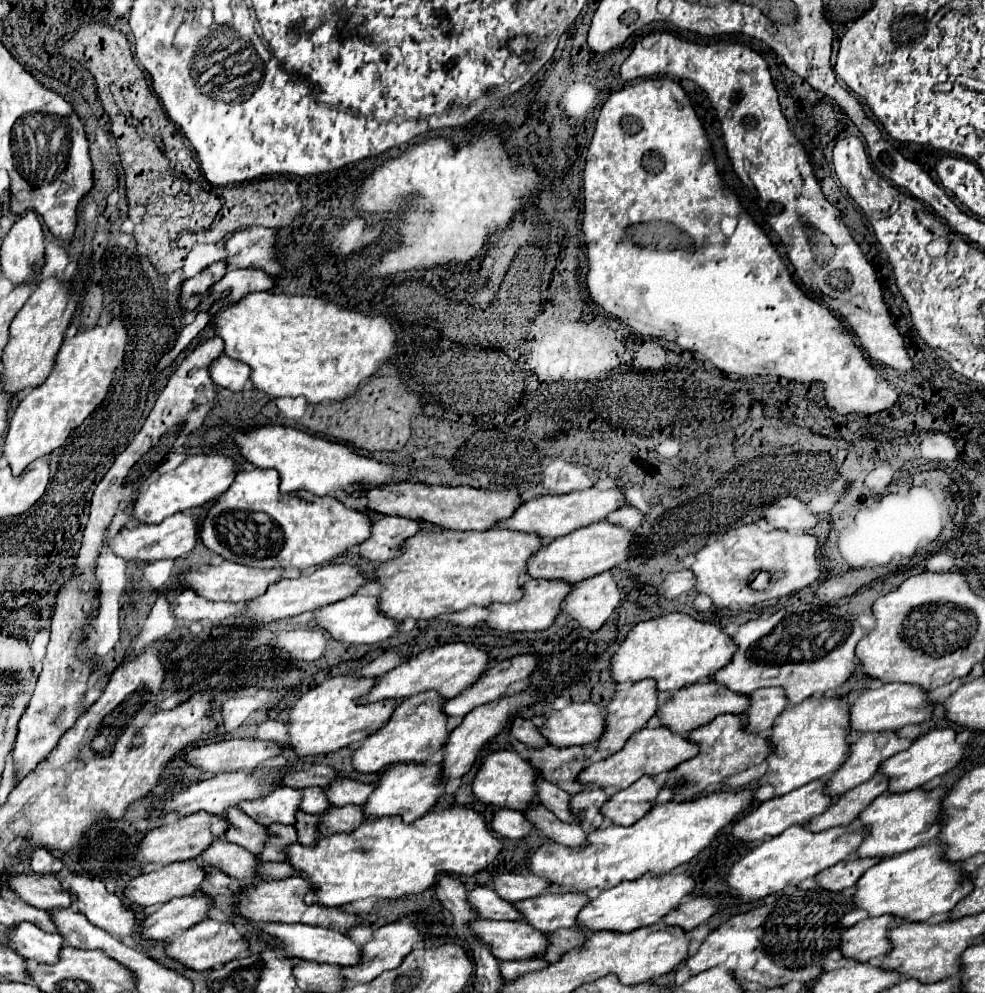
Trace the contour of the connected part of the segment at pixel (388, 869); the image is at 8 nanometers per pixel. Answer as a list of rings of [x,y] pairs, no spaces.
[[[445,808],[405,824],[399,816],[363,822],[353,832],[319,838],[315,846],[289,844],[287,862],[311,880],[305,904],[341,906],[359,898],[401,898],[425,892],[441,874],[471,876],[483,870],[501,852],[501,840],[493,836],[483,816],[471,808]]]

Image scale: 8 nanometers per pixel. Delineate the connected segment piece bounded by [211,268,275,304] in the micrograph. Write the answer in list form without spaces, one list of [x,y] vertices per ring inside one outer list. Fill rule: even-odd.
[[[247,268],[247,270],[229,270],[213,288],[211,292],[221,294],[225,290],[231,290],[231,294],[227,298],[223,298],[223,302],[235,302],[241,296],[245,296],[247,292],[253,290],[273,290],[275,288],[275,280],[265,274],[259,268]]]

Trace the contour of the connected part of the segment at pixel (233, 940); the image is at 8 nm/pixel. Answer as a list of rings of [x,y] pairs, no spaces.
[[[203,920],[203,922],[195,924],[193,928],[173,936],[173,940],[169,940],[165,944],[165,954],[167,954],[167,958],[179,962],[183,968],[189,968],[189,970],[211,970],[215,966],[231,962],[233,958],[237,958],[237,954],[247,952],[247,948],[249,948],[247,940],[235,930],[235,926],[231,922]]]

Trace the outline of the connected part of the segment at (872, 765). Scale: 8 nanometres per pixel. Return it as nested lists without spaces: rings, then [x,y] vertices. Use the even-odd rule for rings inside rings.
[[[865,732],[861,738],[849,744],[849,754],[841,768],[825,780],[825,792],[829,796],[841,796],[843,792],[869,780],[879,764],[889,756],[911,746],[911,740],[897,738],[895,732]]]

